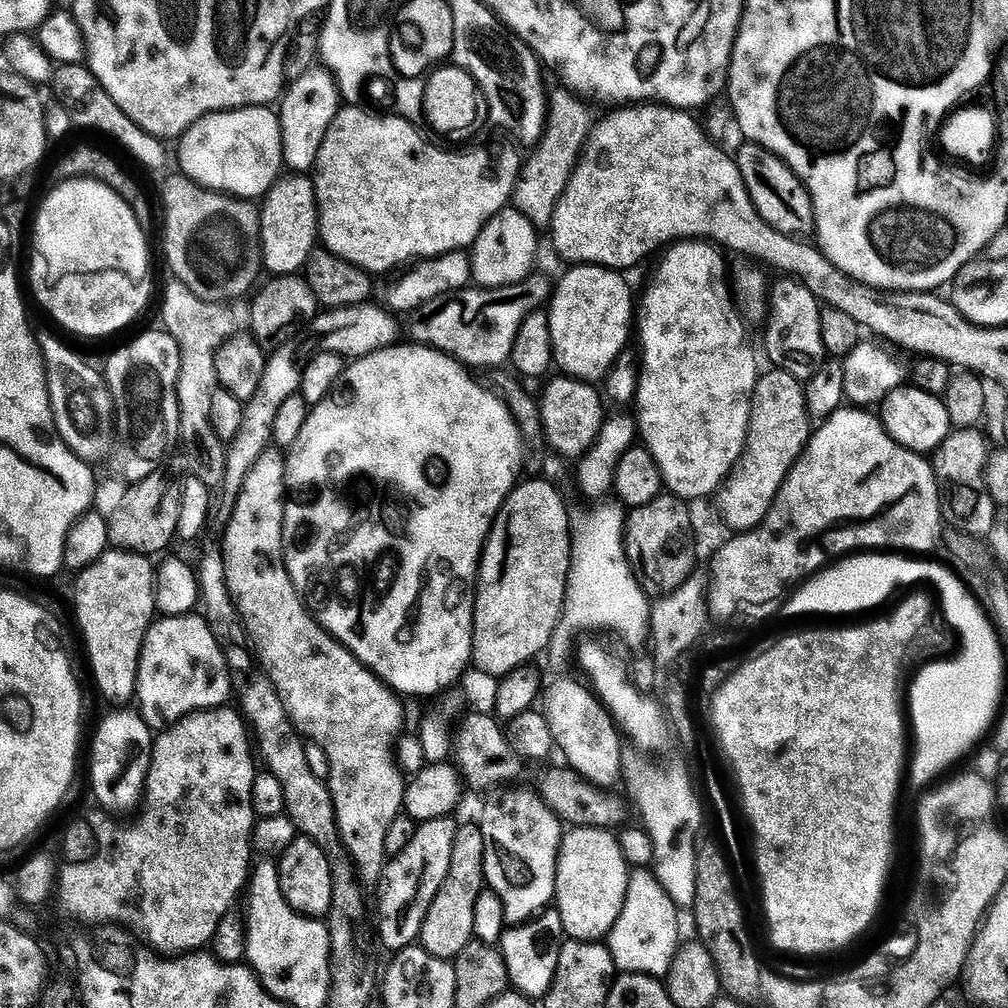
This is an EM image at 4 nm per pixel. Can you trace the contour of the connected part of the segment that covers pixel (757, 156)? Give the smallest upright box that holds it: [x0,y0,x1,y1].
[734,142,816,238]

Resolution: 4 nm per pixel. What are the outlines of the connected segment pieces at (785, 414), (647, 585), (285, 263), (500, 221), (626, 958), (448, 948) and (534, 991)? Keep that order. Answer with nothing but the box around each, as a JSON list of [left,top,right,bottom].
[[722,370,814,534],[626,494,695,598],[260,174,320,276],[471,207,540,288],[606,868,682,977],[419,823,488,962],[498,910,565,998]]

